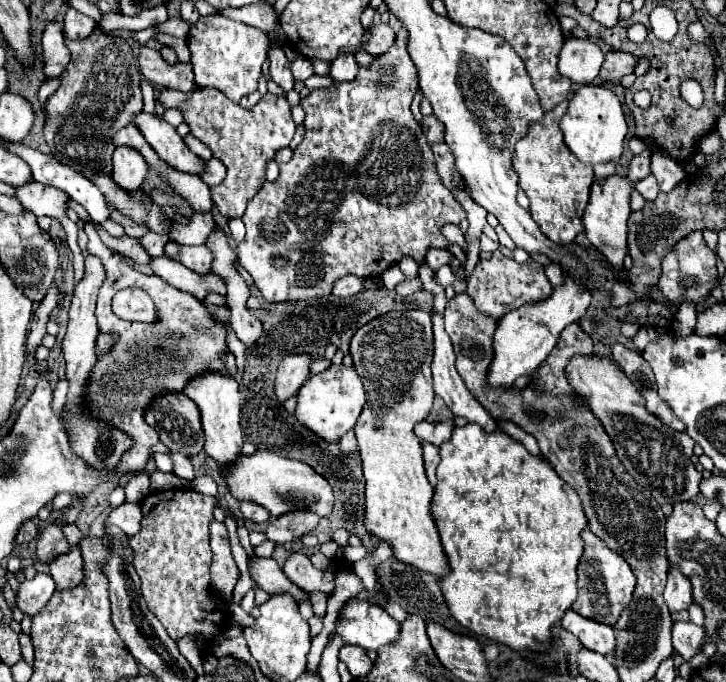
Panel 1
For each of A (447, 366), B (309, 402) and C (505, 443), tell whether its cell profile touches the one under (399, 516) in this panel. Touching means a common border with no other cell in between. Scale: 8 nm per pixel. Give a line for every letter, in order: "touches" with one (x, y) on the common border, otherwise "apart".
A: touches (432, 356)
B: touches (365, 395)
C: touches (438, 535)

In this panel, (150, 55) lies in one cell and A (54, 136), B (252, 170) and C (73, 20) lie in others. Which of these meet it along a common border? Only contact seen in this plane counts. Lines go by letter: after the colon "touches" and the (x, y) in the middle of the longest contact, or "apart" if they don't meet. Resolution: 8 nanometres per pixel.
A: touches (137, 68)
B: touches (179, 89)
C: apart

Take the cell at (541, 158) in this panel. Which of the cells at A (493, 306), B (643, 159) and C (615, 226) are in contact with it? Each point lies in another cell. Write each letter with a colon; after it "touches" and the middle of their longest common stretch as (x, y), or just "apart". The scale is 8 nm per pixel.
A: apart
B: apart
C: touches (586, 205)

